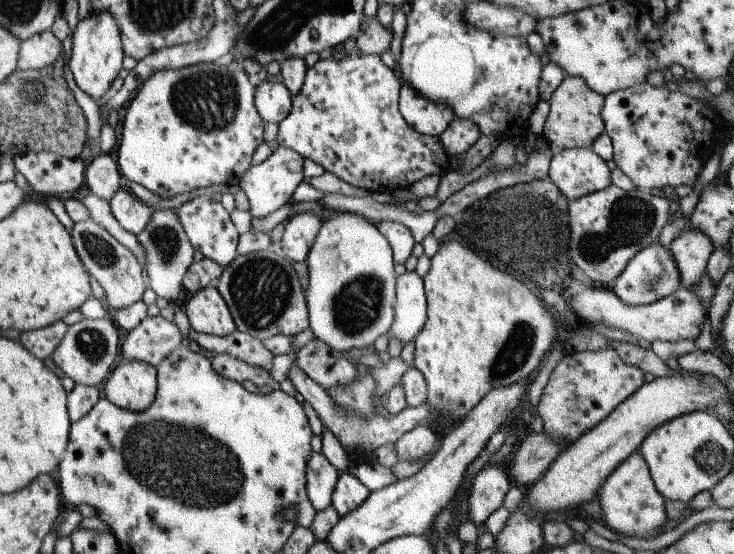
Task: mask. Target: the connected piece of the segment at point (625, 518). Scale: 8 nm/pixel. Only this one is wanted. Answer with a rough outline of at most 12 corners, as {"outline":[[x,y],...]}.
{"outline":[[637,451],[596,498],[605,527],[655,538],[667,521]]}

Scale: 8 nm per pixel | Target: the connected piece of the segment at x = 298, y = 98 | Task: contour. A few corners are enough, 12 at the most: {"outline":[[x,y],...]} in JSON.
{"outline":[[377,56],[306,68],[277,146],[367,193],[448,173]]}

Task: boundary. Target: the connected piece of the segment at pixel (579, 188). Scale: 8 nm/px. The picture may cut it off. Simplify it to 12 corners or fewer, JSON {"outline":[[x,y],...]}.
{"outline":[[589,147],[554,151],[547,178],[566,201],[610,185]]}

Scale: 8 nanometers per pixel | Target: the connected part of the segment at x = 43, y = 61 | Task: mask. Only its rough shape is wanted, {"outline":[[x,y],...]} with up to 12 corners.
{"outline":[[50,31],[23,40],[17,70],[41,70],[61,43]]}

